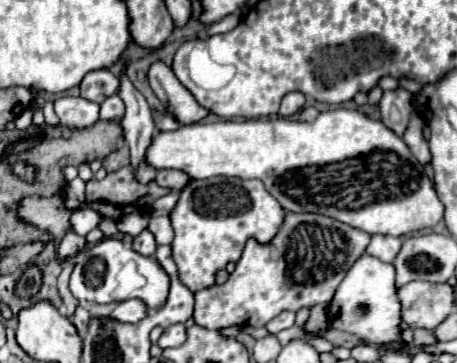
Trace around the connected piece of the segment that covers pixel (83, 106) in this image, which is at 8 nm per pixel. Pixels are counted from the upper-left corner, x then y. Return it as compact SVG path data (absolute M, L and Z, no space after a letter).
M59 98L55 100L55 114L69 128L85 128L99 120L99 104L85 98Z

